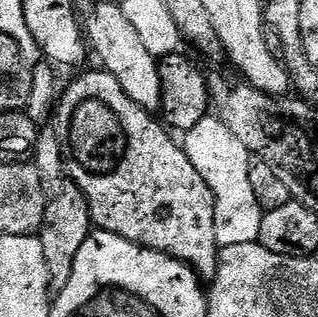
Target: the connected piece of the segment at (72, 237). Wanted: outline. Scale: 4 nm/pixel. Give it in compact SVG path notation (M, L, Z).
M41 131L37 135L34 163L38 170L38 178L42 178L42 190L46 198L44 225L40 227L38 233L42 242L42 254L46 254L49 277L56 279L57 276L57 281L63 282L70 278L74 270L74 258L78 258L82 242L86 242L88 233L93 231L92 215L88 212L88 203L82 190L78 190L78 186L68 177L68 171L64 169L58 138L51 131Z

